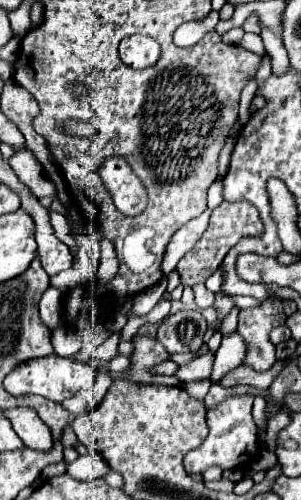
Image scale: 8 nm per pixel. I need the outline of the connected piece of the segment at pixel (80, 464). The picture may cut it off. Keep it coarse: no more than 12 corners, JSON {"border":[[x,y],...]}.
{"border":[[97,453],[81,455],[66,472],[79,481],[103,478],[110,468]]}

